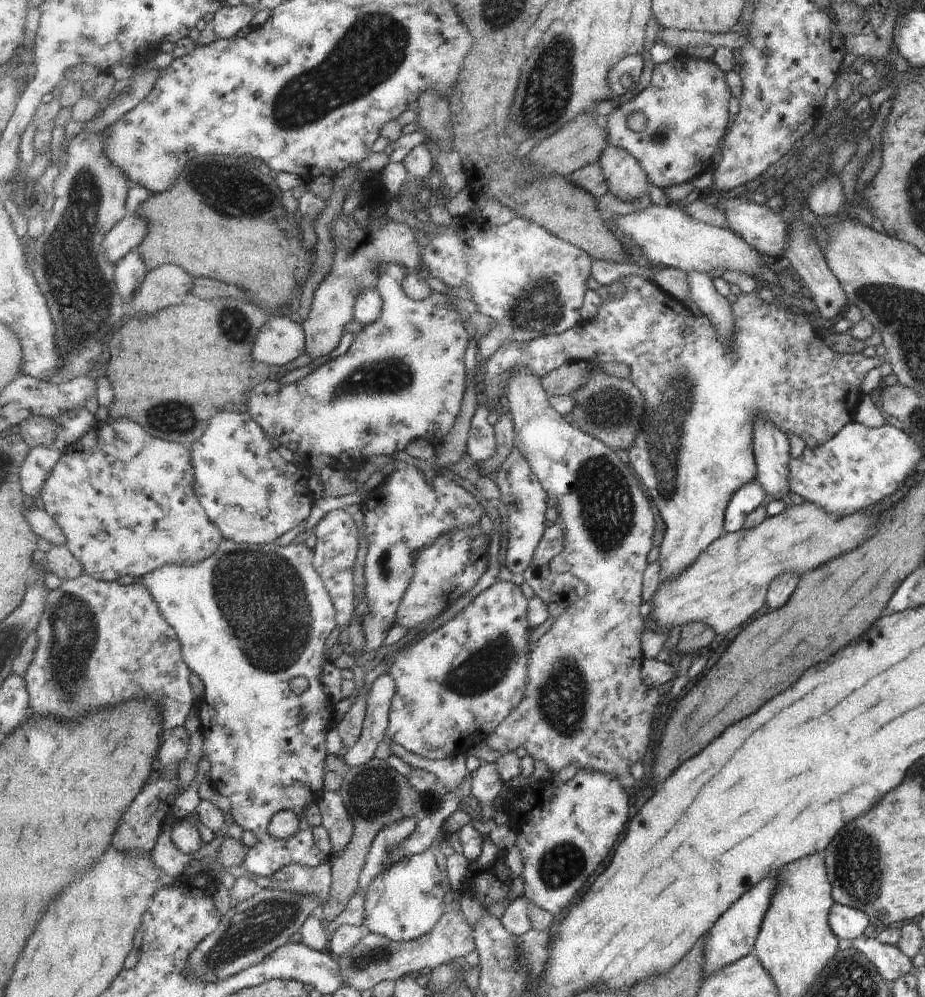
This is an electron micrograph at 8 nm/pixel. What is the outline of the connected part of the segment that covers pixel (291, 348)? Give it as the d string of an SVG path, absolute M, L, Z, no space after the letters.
M277 314L269 318L261 328L260 334L257 334L253 356L256 362L267 364L272 368L287 366L289 362L297 360L301 354L305 353L305 350L307 350L307 336L302 324L290 320L286 315Z

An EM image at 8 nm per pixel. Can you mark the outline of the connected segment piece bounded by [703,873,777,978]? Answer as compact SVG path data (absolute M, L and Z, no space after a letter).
M769 873L766 878L759 880L757 885L745 893L734 905L729 906L728 911L715 923L708 931L703 946L703 956L705 956L705 976L717 972L721 966L728 966L731 962L736 962L739 958L744 958L752 953L755 948L756 937L759 933L763 914L769 906L769 898L775 890L775 876Z

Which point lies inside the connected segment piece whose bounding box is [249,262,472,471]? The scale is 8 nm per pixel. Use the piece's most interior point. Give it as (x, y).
(403, 377)

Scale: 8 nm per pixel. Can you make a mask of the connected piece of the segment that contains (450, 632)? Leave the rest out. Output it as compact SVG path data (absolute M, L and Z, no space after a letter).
M500 581L477 595L437 630L388 655L383 662L390 663L387 673L396 680L397 694L386 738L417 756L433 761L466 755L474 746L487 742L505 718L524 701L529 679L529 656L535 647L529 643L531 634L533 630L529 624L525 594L510 581Z

